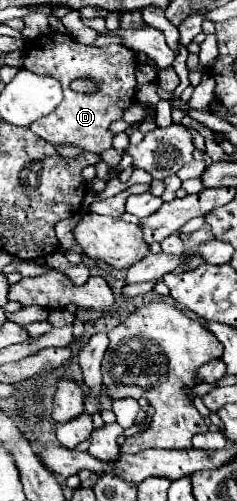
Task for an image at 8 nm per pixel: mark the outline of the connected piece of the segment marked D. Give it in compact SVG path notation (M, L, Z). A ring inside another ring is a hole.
M47 34L39 36L27 44L27 54L23 58L23 68L41 76L51 76L63 86L63 102L49 116L33 122L31 130L49 142L51 146L77 146L87 152L101 154L113 142L109 124L119 120L123 110L135 100L135 58L133 52L121 44L109 44L103 48L85 46L69 38L69 34ZM77 78L93 78L99 86L95 94L77 94L69 84Z

